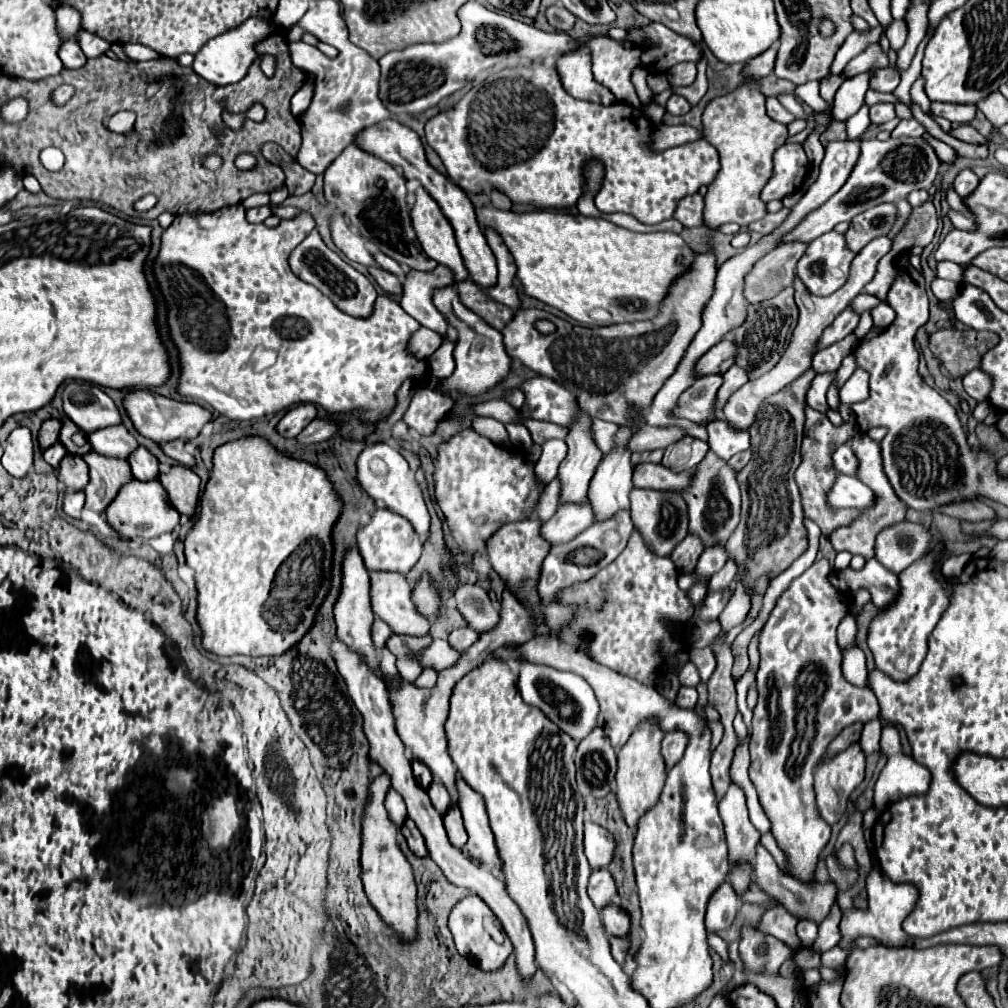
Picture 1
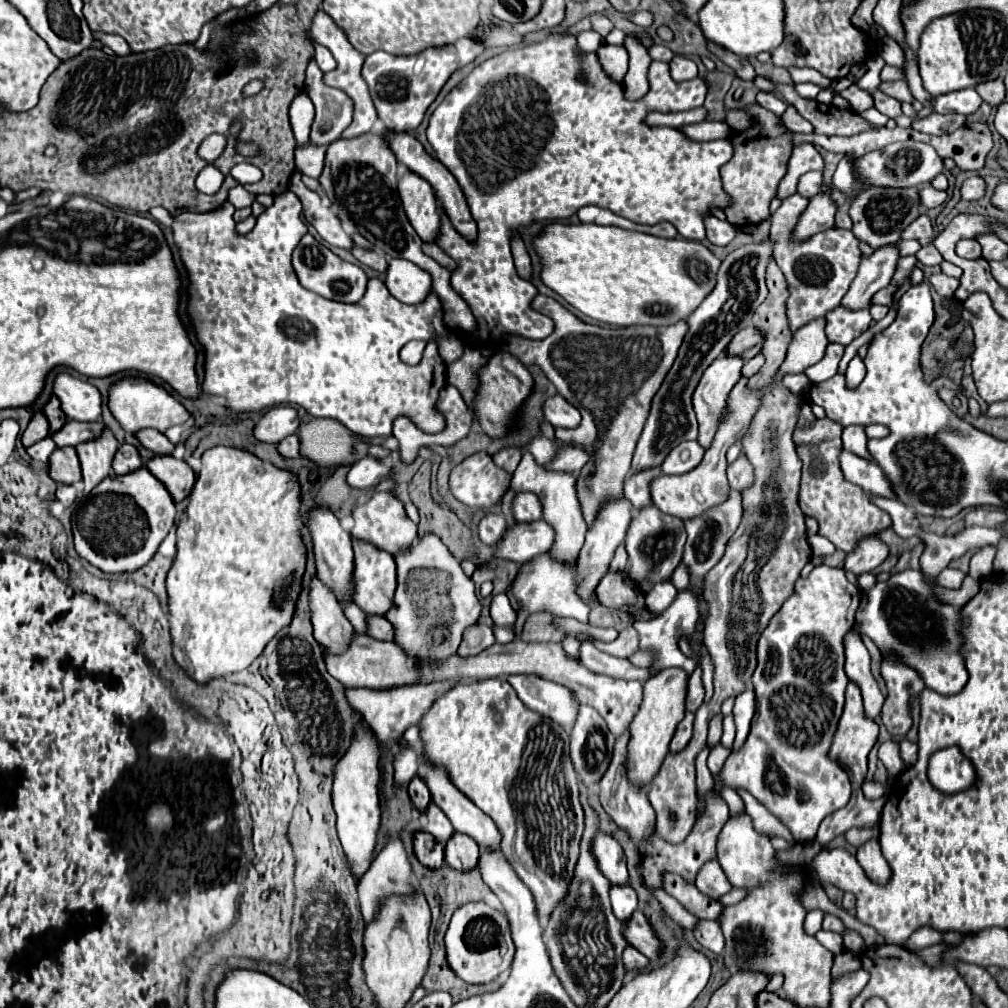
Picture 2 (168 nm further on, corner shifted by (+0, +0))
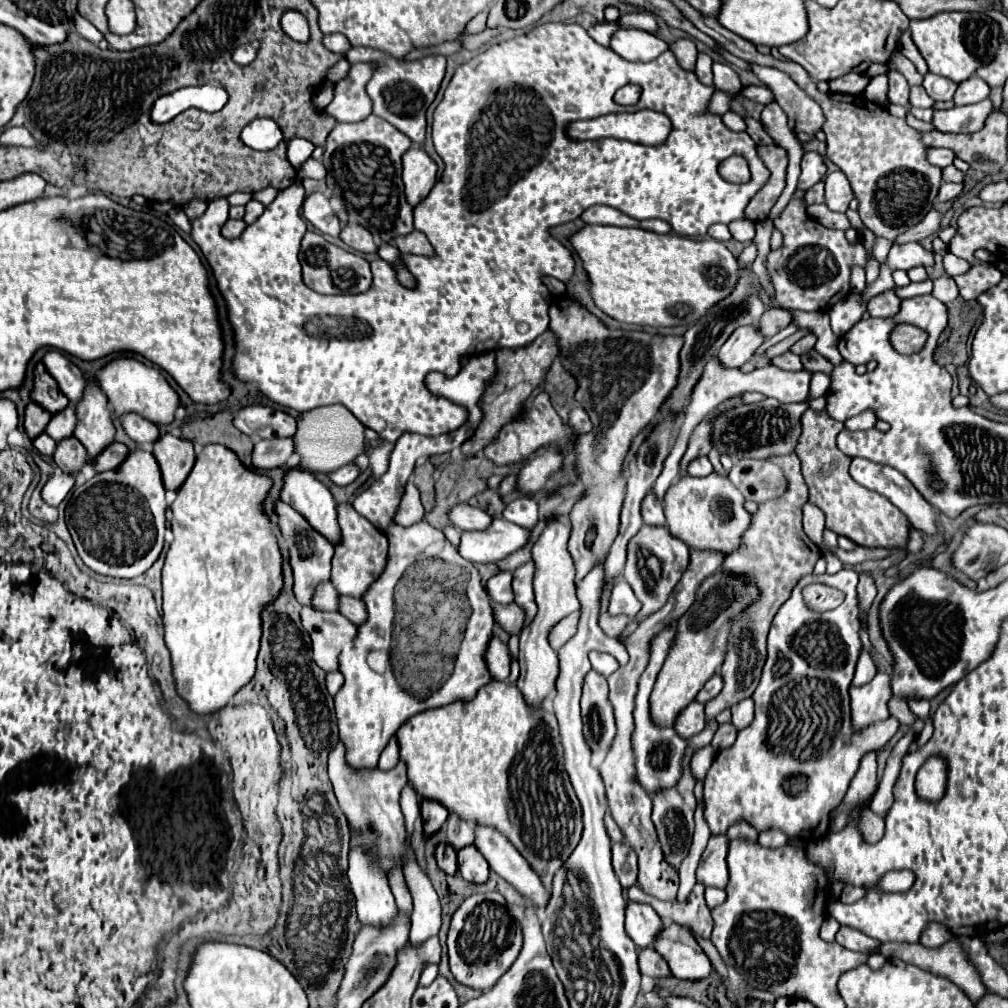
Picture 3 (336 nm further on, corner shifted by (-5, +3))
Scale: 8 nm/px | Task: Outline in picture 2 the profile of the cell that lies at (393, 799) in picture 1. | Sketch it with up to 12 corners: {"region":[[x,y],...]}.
{"region":[[396,837],[360,881],[360,909],[370,923],[380,899],[418,887]]}

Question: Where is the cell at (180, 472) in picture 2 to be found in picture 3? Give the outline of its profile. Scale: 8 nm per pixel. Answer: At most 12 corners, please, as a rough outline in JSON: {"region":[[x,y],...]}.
{"region":[[163,434],[153,442],[163,484],[177,490],[195,464],[193,444]]}

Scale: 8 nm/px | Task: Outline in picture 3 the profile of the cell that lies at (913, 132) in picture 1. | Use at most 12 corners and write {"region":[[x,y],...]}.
{"region":[[993,102],[935,110],[941,132],[971,134],[983,128]]}

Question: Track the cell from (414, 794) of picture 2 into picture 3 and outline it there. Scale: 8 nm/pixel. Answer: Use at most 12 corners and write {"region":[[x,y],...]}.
{"region":[[431,800],[421,802],[425,838],[439,832],[449,812]]}

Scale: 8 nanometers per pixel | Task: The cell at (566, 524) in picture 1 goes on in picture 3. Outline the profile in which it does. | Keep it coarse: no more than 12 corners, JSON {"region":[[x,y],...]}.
{"region":[[495,518],[461,532],[457,552],[473,564],[523,548],[529,530]]}

